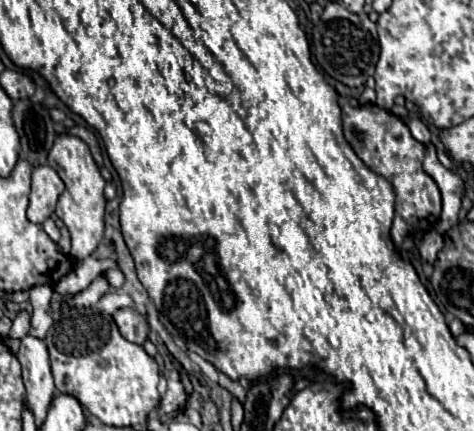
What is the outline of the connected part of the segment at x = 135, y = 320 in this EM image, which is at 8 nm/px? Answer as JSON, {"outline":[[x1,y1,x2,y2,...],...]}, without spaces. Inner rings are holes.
{"outline":[[134,307,118,309,118,311,114,313,114,321,116,321,120,333,122,333,128,341,132,341,132,343,136,343,136,345,142,345,142,343,148,339,148,327,146,327,146,323,142,321,140,313,138,313]]}

